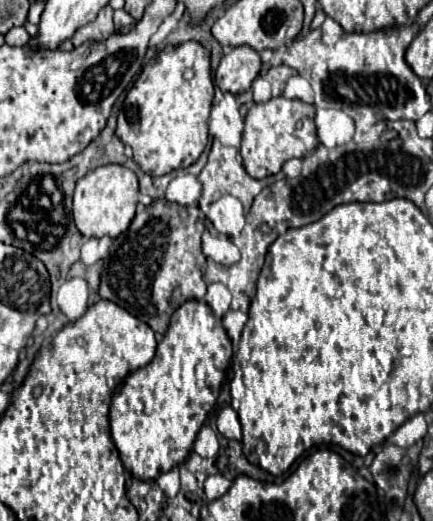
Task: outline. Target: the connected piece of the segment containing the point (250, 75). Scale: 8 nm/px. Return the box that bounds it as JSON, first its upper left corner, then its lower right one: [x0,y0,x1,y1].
[214,45,262,95]

